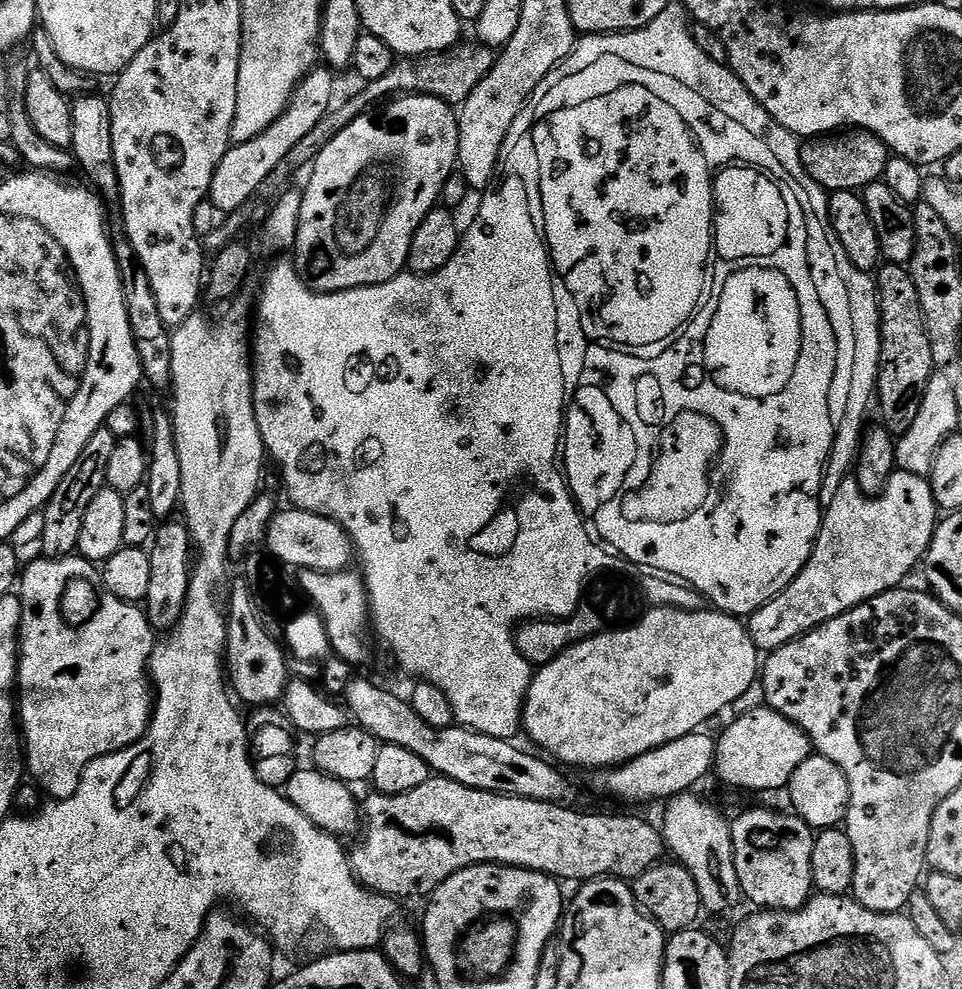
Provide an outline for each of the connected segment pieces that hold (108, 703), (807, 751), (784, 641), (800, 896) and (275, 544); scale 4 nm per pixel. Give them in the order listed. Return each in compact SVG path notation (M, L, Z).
M79 554L39 559L29 568L27 565L18 580L22 606L18 720L22 725L27 771L31 779L57 801L73 796L90 762L120 752L146 734L154 711L150 661L158 636L140 604L131 604L110 594L101 569L93 561Z
M759 706L744 712L724 733L719 733L716 741L716 766L714 776L717 776L728 788L741 788L744 792L776 792L787 789L790 778L806 758L813 755L814 749L810 738L790 718L778 714L770 707Z
M897 470L893 472L884 493L870 497L860 491L855 475L848 474L838 487L834 502L823 509L820 532L806 566L802 566L788 588L784 588L768 604L763 604L758 611L747 617L746 627L757 649L764 654L773 652L776 648L789 644L791 640L805 636L807 632L838 618L854 606L892 588L901 587L907 581L904 579L915 568L917 571L918 565L927 556L937 523L938 507L925 477Z
M756 808L731 821L731 844L734 846L734 864L741 893L762 910L796 911L807 904L814 890L815 831L799 816L786 814Z
M298 507L277 511L269 524L266 552L273 561L281 560L295 570L305 572L343 572L354 560L354 545L346 530L328 516L303 512Z

